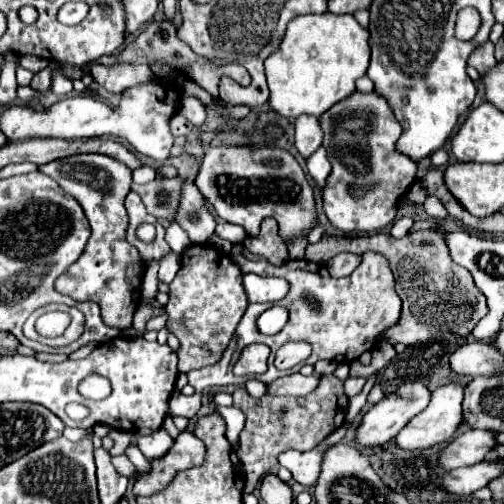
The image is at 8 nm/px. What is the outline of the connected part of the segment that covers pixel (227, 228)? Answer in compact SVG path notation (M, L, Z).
M219 223L219 225L215 227L215 231L217 231L219 237L223 237L223 239L227 239L227 241L231 241L231 243L241 243L241 241L245 239L245 231L243 231L241 227L237 227L237 225Z

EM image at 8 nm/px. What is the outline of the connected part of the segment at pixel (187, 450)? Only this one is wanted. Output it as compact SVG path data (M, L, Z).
M181 431L171 449L159 457L159 461L149 461L149 473L139 473L135 485L133 485L133 495L151 495L157 489L163 489L179 471L197 467L203 463L205 457L205 443L197 439L189 431Z

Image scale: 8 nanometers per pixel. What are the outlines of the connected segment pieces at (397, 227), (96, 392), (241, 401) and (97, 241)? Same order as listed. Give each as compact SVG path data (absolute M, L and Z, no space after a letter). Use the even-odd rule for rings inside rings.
M401 217L401 219L397 219L397 221L393 223L391 235L393 235L395 239L401 239L401 237L405 237L405 235L411 231L411 225L413 225L413 221L411 221L409 217Z
M91 373L87 375L81 383L79 383L79 393L85 397L85 399L103 399L111 393L111 385L109 385L109 379L105 379L103 375L97 375L97 373Z
M321 375L319 385L305 397L271 397L263 395L261 399L251 397L243 387L233 391L233 407L241 409L247 417L245 429L239 435L237 457L243 463L245 471L245 493L251 493L263 475L277 469L277 455L287 449L309 451L317 447L329 433L343 425L347 415L349 399L343 391L343 381L335 375Z
M87 153L39 165L39 171L55 179L63 191L73 195L81 203L91 225L91 245L85 247L83 255L75 261L75 265L71 265L65 273L57 277L55 289L59 289L59 293L63 295L69 295L75 301L99 303L103 323L121 331L129 329L133 323L133 313L139 307L143 277L139 253L125 241L127 211L123 207L123 201L129 193L131 169L111 157Z

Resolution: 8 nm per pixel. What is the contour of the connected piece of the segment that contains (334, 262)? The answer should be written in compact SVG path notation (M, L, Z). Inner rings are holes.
M339 253L328 261L326 267L332 277L347 277L351 275L361 263L361 257L355 253Z

